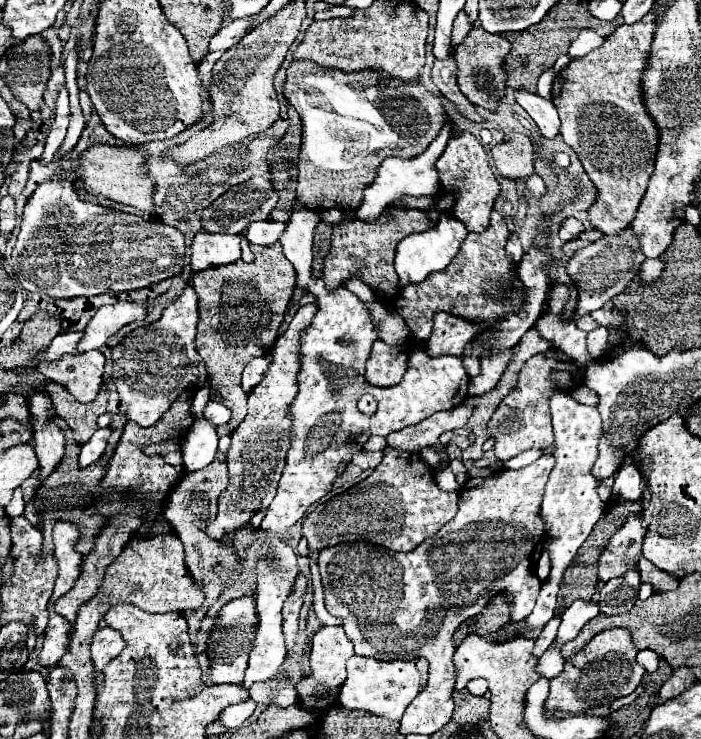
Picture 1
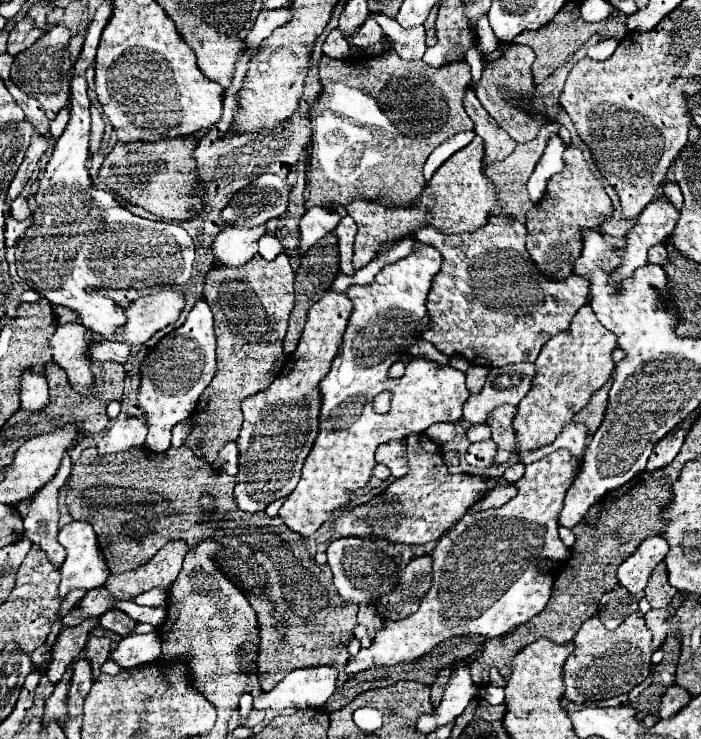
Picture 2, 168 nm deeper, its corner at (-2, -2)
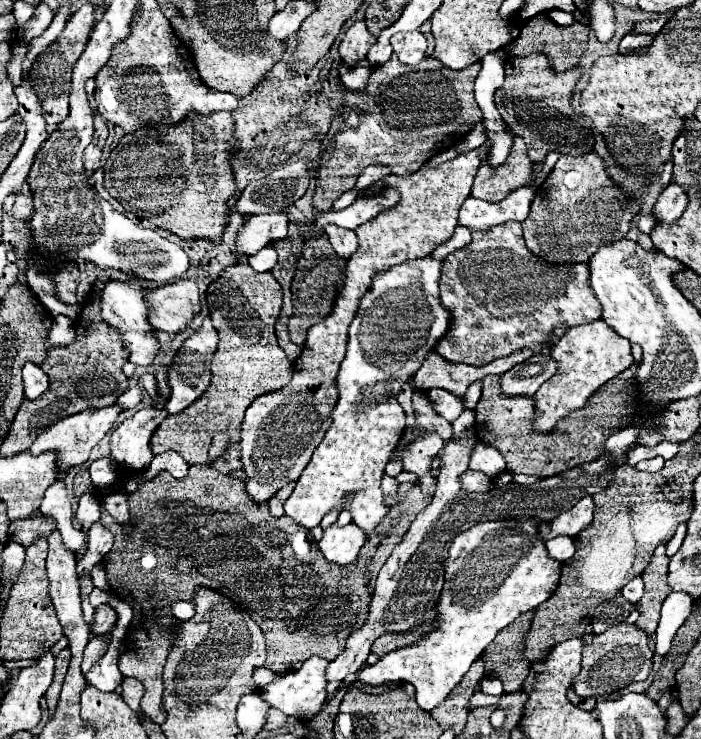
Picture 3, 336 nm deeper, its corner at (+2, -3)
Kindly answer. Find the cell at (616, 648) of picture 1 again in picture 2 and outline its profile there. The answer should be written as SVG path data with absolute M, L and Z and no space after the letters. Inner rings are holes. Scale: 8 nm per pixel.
M640 613L630 615L614 631L606 629L598 617L590 617L572 639L572 657L564 663L564 699L572 703L602 701L622 693L630 693L650 673L650 641L652 633L646 629Z

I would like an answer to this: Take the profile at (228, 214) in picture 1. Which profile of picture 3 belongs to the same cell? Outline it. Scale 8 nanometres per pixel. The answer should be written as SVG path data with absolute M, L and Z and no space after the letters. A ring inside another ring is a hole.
M298 160L278 168L274 174L246 186L236 202L240 214L282 212L304 196L310 184L310 170L318 170L318 162Z

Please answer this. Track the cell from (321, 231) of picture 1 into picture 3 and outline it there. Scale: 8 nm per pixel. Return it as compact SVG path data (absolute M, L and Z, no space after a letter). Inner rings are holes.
M326 234L314 236L310 240L306 240L304 248L302 248L302 260L298 262L300 268L296 268L294 280L292 280L292 304L294 304L294 314L290 316L288 322L288 332L294 344L304 344L306 342L306 332L310 326L314 326L316 322L320 322L334 306L338 292L344 284L344 268L346 268L346 260L340 258L330 242Z

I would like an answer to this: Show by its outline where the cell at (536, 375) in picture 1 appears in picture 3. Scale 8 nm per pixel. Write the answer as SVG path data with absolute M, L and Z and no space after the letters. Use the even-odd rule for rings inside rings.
M594 320L590 324L570 328L552 348L552 358L558 362L558 372L540 386L534 394L536 400L536 420L534 428L548 432L556 422L570 412L582 408L586 400L616 374L626 370L634 358L630 352L630 342L620 338L604 320Z

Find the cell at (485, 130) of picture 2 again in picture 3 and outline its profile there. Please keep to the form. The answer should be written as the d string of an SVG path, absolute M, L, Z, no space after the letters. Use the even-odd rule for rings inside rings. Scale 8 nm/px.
M514 136L514 146L506 164L502 164L500 168L490 168L484 162L480 166L472 186L472 196L486 202L500 202L512 190L526 186L532 172L534 168L532 160L528 158L526 144L520 136Z

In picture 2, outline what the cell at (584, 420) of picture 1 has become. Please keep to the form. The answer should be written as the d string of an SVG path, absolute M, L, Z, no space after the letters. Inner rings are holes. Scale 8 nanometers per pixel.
M568 421L568 425L564 425L564 429L560 431L560 435L556 437L556 441L552 445L554 445L554 449L558 449L558 447L568 449L574 457L584 457L588 439L590 439L590 433L584 423Z

